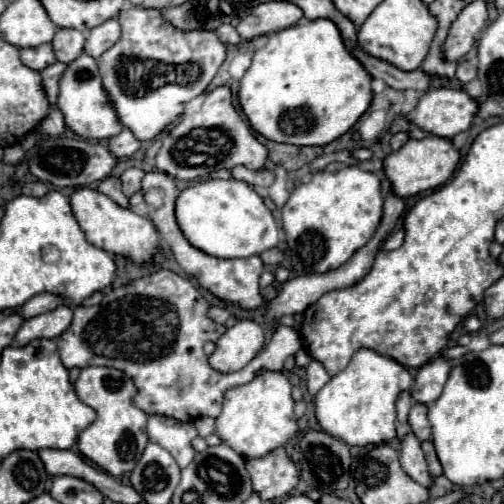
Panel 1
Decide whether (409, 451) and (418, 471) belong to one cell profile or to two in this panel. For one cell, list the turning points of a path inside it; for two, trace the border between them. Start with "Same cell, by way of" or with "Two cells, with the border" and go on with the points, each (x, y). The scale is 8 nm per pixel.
Same cell, by way of (417, 461)

